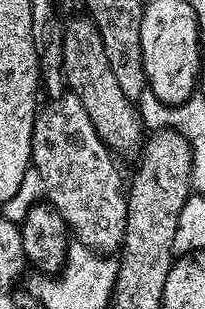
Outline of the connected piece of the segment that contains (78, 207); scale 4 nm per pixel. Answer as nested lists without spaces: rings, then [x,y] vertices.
[[[66,91],[60,97],[50,100],[48,103],[40,106],[39,112],[33,119],[33,160],[31,165],[38,169],[42,175],[42,187],[44,189],[44,196],[47,198],[50,205],[53,205],[59,211],[59,215],[63,215],[65,224],[69,226],[72,236],[76,238],[80,244],[92,246],[93,241],[117,241],[116,243],[124,242],[125,239],[125,221],[127,219],[127,203],[125,198],[127,196],[126,190],[123,188],[123,181],[121,185],[121,177],[117,174],[117,165],[114,154],[111,152],[108,145],[101,140],[101,136],[95,131],[95,127],[91,123],[91,119],[87,115],[87,107],[83,107],[83,103],[74,93]]]

